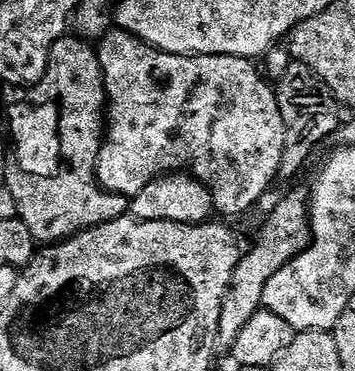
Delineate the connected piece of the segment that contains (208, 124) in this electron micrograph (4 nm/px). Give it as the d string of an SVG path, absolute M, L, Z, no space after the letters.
M118 28L111 29L98 43L97 53L103 69L103 86L107 90L107 105L105 107L105 137L103 147L97 160L95 175L99 177L99 185L110 194L120 194L125 199L138 196L143 188L154 178L165 174L182 172L190 174L200 181L212 194L214 209L220 214L243 214L251 210L263 198L263 193L279 178L281 156L285 152L285 120L281 120L281 108L277 104L277 96L272 83L262 73L255 71L256 63L250 58L225 56L224 54L170 54L158 50L155 46L134 38L127 31Z

